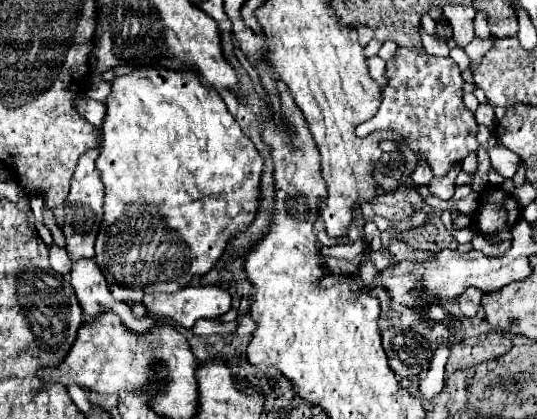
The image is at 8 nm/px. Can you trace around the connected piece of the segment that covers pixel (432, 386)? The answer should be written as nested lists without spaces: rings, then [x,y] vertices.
[[[440,347],[436,349],[434,357],[432,357],[432,363],[430,363],[430,369],[420,377],[420,395],[426,397],[426,399],[434,399],[434,395],[440,393],[442,385],[444,385],[444,365],[446,365],[446,359],[448,359],[448,349],[446,347]]]

